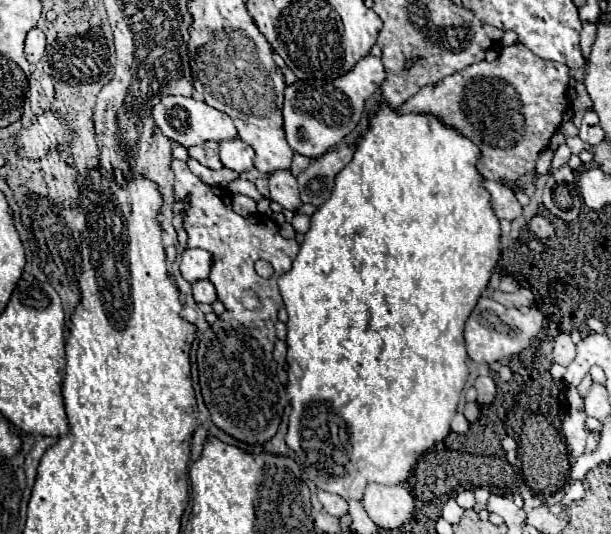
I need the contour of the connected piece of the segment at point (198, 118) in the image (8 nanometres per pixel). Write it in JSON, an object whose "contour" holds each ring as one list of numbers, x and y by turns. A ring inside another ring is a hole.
{"contour":[[164,96,162,102,152,108,152,118,166,138,182,144,184,148,198,146,206,140,220,142,226,138,236,138,236,128,234,128,234,122,230,120,230,116,208,106,202,100,194,100,194,98,186,98,186,96]]}

